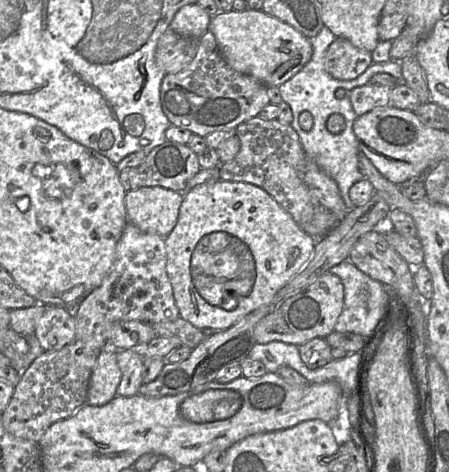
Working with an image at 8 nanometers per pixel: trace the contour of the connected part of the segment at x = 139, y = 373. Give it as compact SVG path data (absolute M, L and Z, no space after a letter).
M139 349L116 350L117 363L122 377L117 388L117 395L131 397L140 394L139 390L143 384L144 357Z

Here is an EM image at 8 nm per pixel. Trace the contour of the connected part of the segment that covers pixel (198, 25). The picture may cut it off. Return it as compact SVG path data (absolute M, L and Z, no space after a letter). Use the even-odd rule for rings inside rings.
M197 3L188 4L176 12L170 28L180 36L199 39L209 29L211 18Z

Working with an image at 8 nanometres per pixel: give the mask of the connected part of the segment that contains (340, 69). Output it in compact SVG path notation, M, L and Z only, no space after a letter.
M341 37L330 44L324 58L326 71L337 80L353 80L372 63L371 52L357 48Z

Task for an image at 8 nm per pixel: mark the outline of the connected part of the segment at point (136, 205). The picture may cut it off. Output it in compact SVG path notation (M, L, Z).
M142 187L126 193L128 222L144 232L167 237L176 226L184 193L163 187Z

